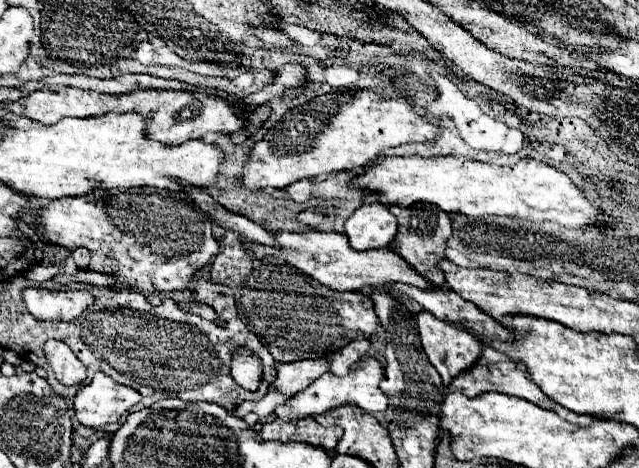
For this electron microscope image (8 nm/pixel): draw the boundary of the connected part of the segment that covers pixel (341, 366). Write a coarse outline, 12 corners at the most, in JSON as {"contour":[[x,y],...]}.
{"contour":[[359,332],[353,342],[329,356],[331,372],[345,376],[369,350],[371,340]]}

